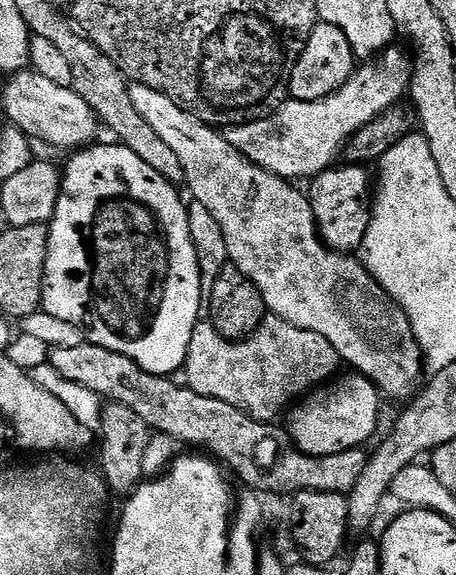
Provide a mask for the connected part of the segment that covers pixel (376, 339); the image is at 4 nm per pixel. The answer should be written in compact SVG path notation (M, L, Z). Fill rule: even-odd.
M132 84L129 92L134 110L138 110L138 114L142 114L142 118L146 118L158 133L158 138L178 154L178 162L182 162L184 171L184 184L192 191L191 199L214 214L218 226L222 226L222 234L226 234L229 261L258 286L265 309L302 330L322 334L322 338L338 350L341 361L347 367L349 364L353 373L371 380L387 399L389 396L392 400L411 401L421 387L420 375L425 375L426 369L410 318L406 318L402 306L382 290L355 255L337 252L320 239L311 199L305 193L303 196L295 183L251 164L213 125L203 124L197 116L182 110L182 106L170 102L166 94L158 94L158 90L150 90L150 86L141 84Z

